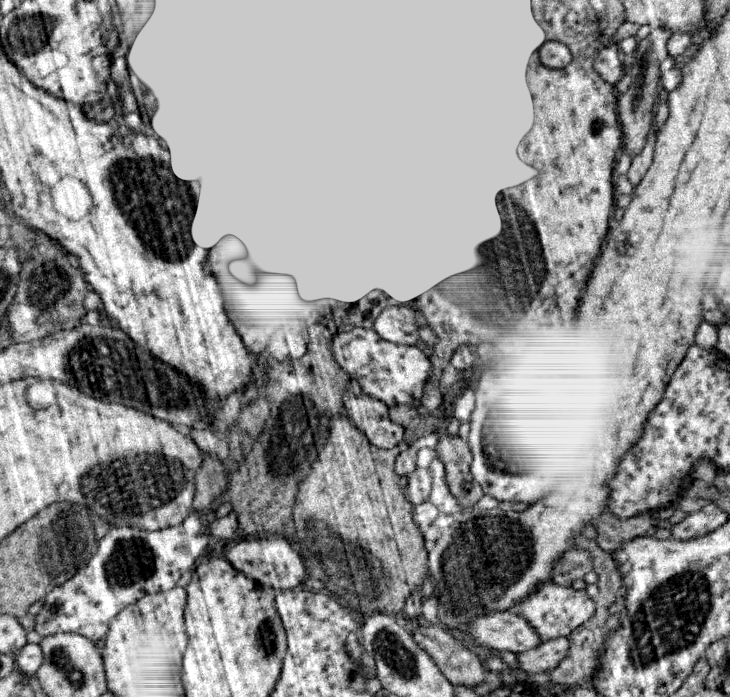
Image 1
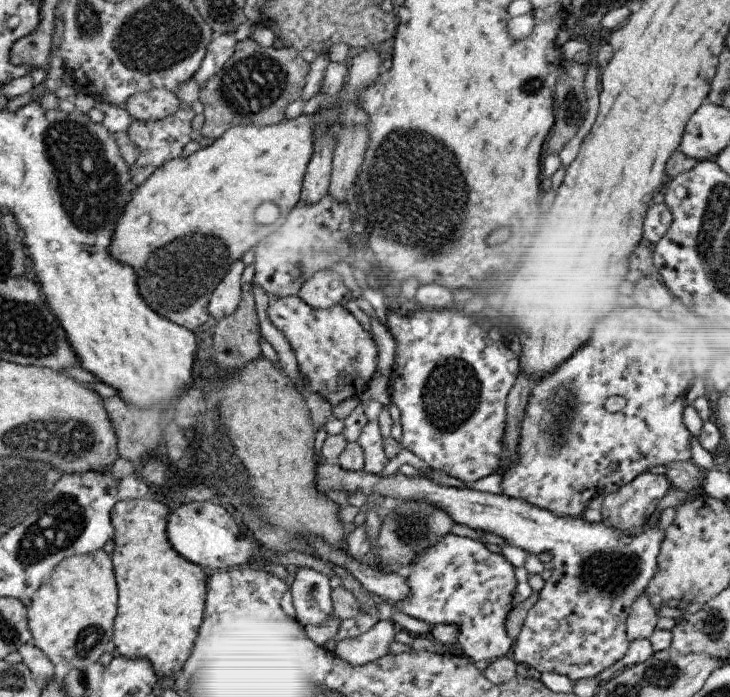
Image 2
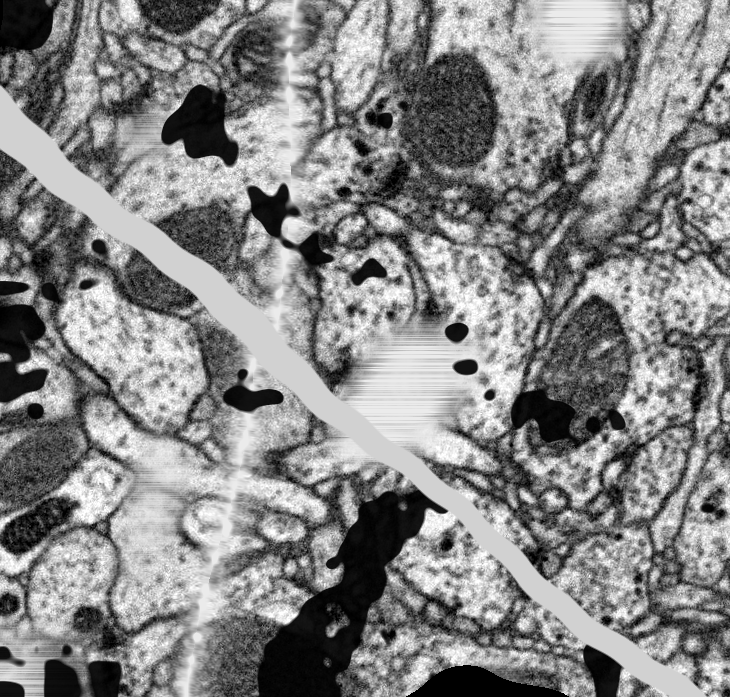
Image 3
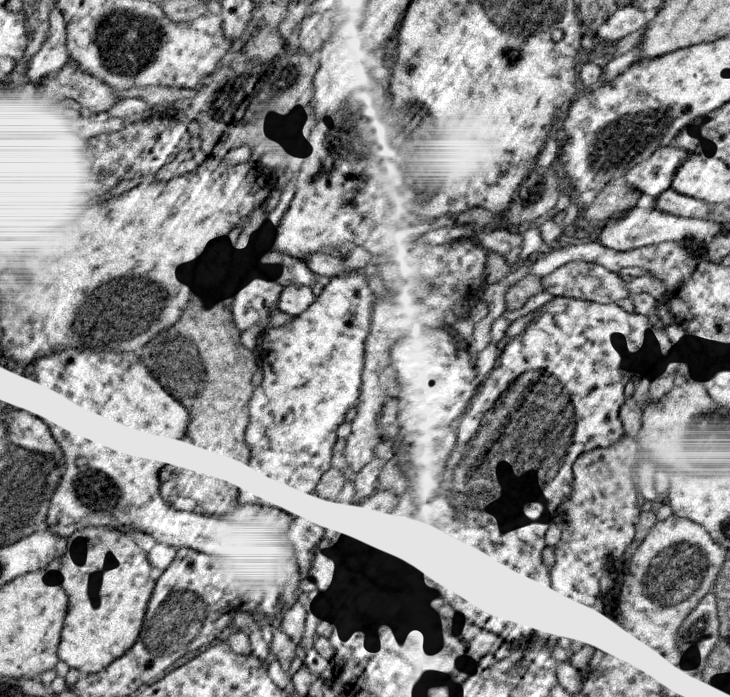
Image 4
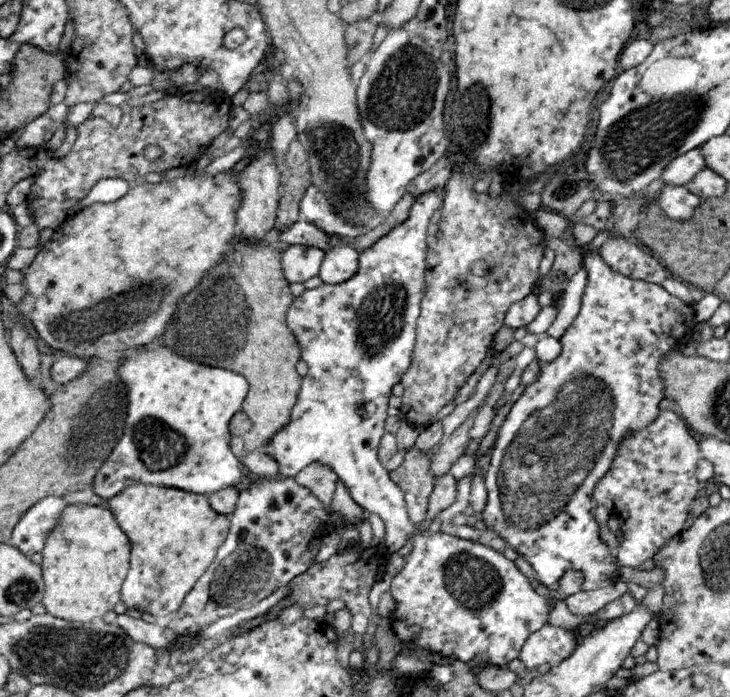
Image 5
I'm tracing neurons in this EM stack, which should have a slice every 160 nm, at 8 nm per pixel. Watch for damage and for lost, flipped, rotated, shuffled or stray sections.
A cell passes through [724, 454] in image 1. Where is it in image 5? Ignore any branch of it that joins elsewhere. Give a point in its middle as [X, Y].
[559, 440]

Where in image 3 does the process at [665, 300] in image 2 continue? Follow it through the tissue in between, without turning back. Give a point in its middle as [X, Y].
[670, 235]

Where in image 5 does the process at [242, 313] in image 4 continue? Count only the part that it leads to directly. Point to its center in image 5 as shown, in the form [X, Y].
[298, 264]

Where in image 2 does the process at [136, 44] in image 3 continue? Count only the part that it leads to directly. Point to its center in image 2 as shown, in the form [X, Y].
[152, 104]

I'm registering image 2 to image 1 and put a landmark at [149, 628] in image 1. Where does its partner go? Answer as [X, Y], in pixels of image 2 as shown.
[77, 595]

